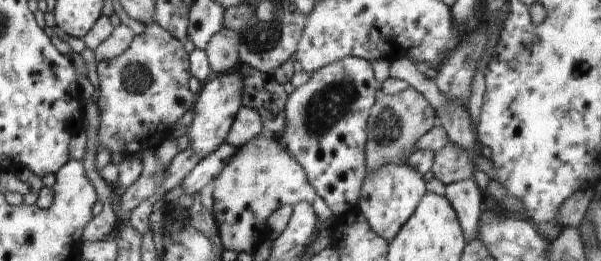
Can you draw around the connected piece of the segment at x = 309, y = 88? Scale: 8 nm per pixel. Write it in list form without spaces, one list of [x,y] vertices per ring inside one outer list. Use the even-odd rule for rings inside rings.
[[[347,56],[330,63],[309,76],[303,86],[288,95],[286,101],[286,124],[280,136],[267,133],[275,138],[297,160],[306,171],[315,191],[326,201],[334,216],[345,214],[355,208],[361,199],[363,183],[369,171],[366,168],[367,120],[375,103],[375,77],[370,61],[355,56]]]

